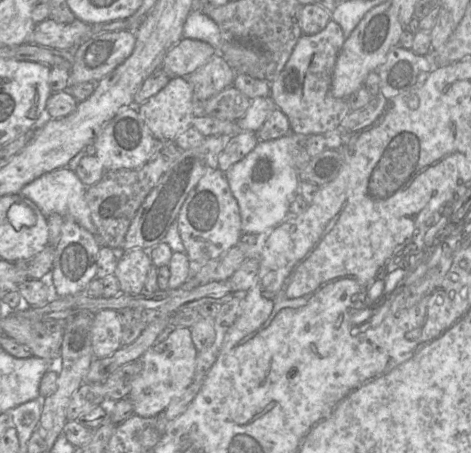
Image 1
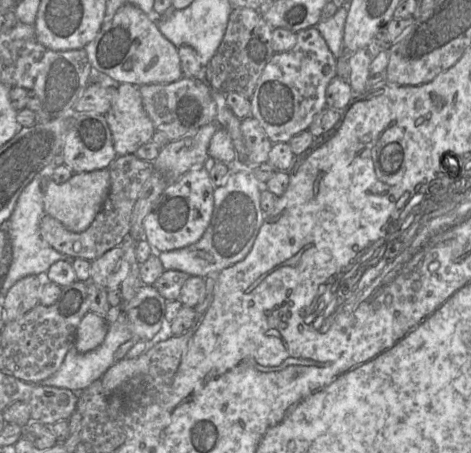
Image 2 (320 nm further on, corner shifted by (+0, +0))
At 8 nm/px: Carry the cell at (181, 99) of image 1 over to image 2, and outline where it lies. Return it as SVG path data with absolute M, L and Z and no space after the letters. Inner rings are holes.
M121 83L117 87L116 97L104 117L117 156L134 154L156 131L144 110L138 87L131 83Z

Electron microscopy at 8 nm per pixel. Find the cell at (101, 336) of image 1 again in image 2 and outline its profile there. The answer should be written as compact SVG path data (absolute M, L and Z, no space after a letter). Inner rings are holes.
M87 312L77 327L74 347L80 353L97 348L104 341L108 327L106 318L94 312Z

